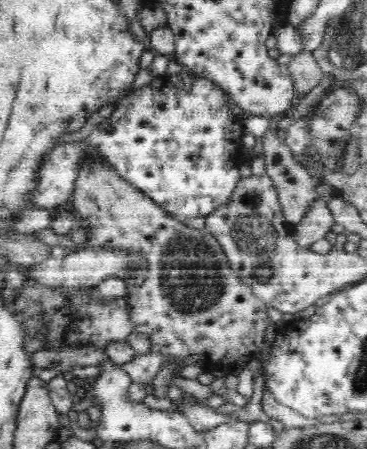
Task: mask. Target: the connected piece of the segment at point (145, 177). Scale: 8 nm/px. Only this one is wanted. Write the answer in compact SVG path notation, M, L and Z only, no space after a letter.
M191 73L164 74L158 76L156 79L150 81L150 83L145 84L141 88L137 88L131 95L125 96L123 103L119 103L119 107L116 107L111 112L111 117L103 122L103 128L97 127L86 139L80 142L66 143L62 146L54 147L54 149L50 151L49 157L47 157L41 165L41 181L38 182L37 193L33 195L33 207L51 210L68 206L74 197L78 170L81 169L87 161L101 161L104 162L104 165L111 166L125 182L131 183L137 190L141 190L147 197L150 197L155 203L165 208L175 219L186 222L195 217L207 217L207 215L213 214L219 207L230 201L231 195L237 189L238 183L240 182L239 177L241 177L241 175L239 175L239 165L241 165L241 163L246 164L243 157L244 146L243 143L241 143L241 137L243 137L245 129L243 129L244 123L239 121L240 118L241 117L235 117L235 113L231 111L231 96L229 92L227 92L225 88L221 89L221 85L216 84L214 80L209 81L209 79L203 79L203 77L195 77L195 75L191 75Z

